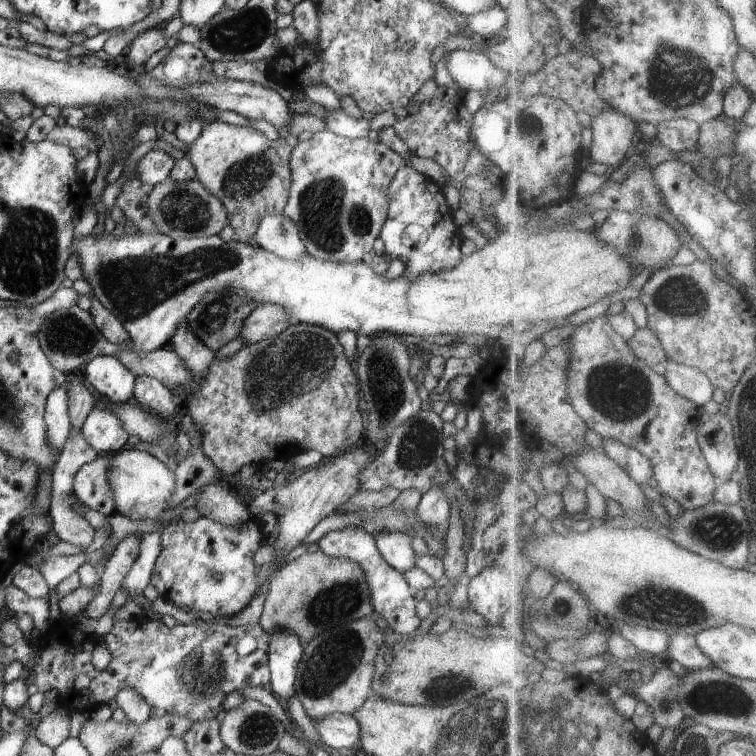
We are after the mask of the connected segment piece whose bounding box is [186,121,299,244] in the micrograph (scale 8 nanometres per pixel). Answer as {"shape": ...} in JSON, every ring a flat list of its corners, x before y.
{"shape":[[218,121,207,122,202,134,188,146,186,157,194,166,196,179,228,212,230,226,234,228,233,240,249,244,248,240,267,215,283,213,292,181,290,154,298,142,289,134,278,140,268,140,251,127]]}

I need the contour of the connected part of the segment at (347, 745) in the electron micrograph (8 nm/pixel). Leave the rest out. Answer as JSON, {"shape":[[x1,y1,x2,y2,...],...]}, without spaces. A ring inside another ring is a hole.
{"shape":[[351,715,326,716,315,722,320,742,332,750,356,750,360,748,362,728,358,720]]}

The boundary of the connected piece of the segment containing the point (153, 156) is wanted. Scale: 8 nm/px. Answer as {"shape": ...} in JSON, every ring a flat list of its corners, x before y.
{"shape":[[153,149,136,164,136,178,145,184,159,184,169,178,174,162,174,158,166,150]]}

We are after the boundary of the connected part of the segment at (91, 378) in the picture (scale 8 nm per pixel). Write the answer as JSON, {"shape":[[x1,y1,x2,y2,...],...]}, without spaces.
{"shape":[[98,356,81,370,82,378,99,398,127,402,134,397,136,375,117,358]]}

